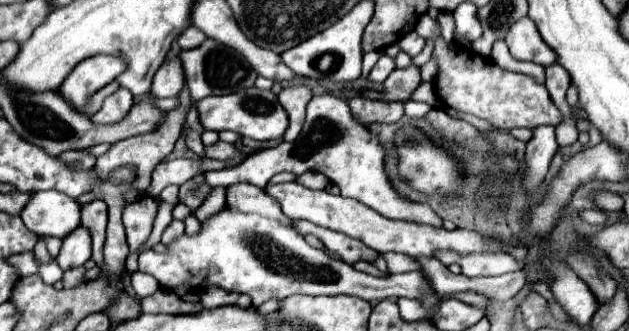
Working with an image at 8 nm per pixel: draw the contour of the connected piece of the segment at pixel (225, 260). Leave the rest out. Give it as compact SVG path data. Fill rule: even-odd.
M252 184L230 186L226 190L226 208L204 222L196 236L180 236L166 246L164 254L146 250L140 254L138 264L140 272L152 274L166 290L188 286L196 292L204 292L206 286L216 284L230 292L248 294L254 306L260 306L270 298L284 300L292 294L348 294L368 302L380 302L384 298L400 296L420 298L422 294L434 292L422 272L378 278L358 272L350 264L332 260L322 250L308 246L306 240L292 230L292 220L282 214L280 204Z

